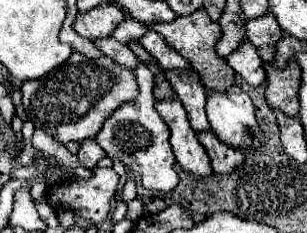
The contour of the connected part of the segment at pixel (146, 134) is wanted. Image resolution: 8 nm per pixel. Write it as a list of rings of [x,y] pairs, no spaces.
[[[139,64],[133,72],[139,84],[139,98],[135,102],[129,102],[127,106],[121,106],[111,118],[107,118],[101,132],[95,136],[95,142],[107,152],[109,158],[121,160],[129,170],[141,174],[143,188],[171,192],[177,186],[179,176],[173,168],[175,156],[169,144],[169,128],[155,110],[157,100],[153,96],[153,74],[145,64]]]

